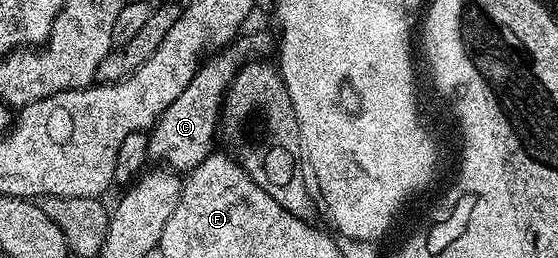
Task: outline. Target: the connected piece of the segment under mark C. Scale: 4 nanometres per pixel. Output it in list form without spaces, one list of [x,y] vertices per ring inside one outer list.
[[[253,32],[250,36],[242,35],[236,42],[222,47],[209,61],[198,67],[191,78],[187,90],[163,110],[148,133],[150,161],[162,160],[162,165],[176,170],[178,173],[188,173],[202,162],[215,150],[213,139],[219,136],[219,121],[221,106],[225,103],[225,93],[229,90],[229,83],[241,69],[242,64],[254,59],[265,58],[274,51],[275,36],[269,32]]]

